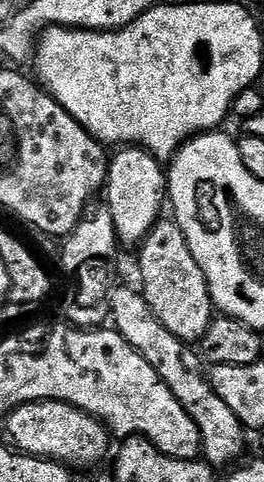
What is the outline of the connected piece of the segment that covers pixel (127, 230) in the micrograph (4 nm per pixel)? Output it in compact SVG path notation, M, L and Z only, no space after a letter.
M125 146L118 150L121 151L117 155L114 153L109 160L109 175L105 181L103 202L111 212L111 220L115 222L118 243L125 245L126 242L127 245L136 247L162 217L161 202L163 206L167 198L167 170L158 159L139 146Z

